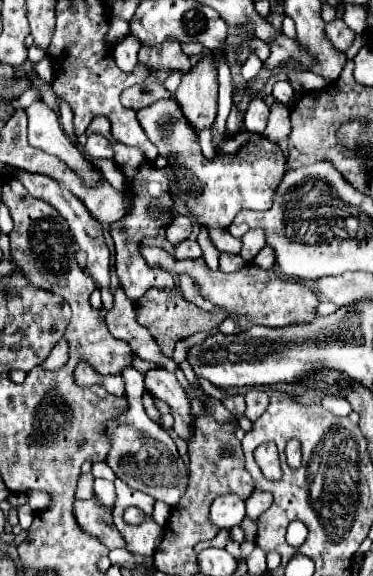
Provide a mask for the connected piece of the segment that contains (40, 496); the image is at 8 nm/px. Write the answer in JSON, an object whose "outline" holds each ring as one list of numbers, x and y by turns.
{"outline":[[31,492,29,494,29,506,39,512,39,510,45,510,49,506,49,496,45,492]]}

